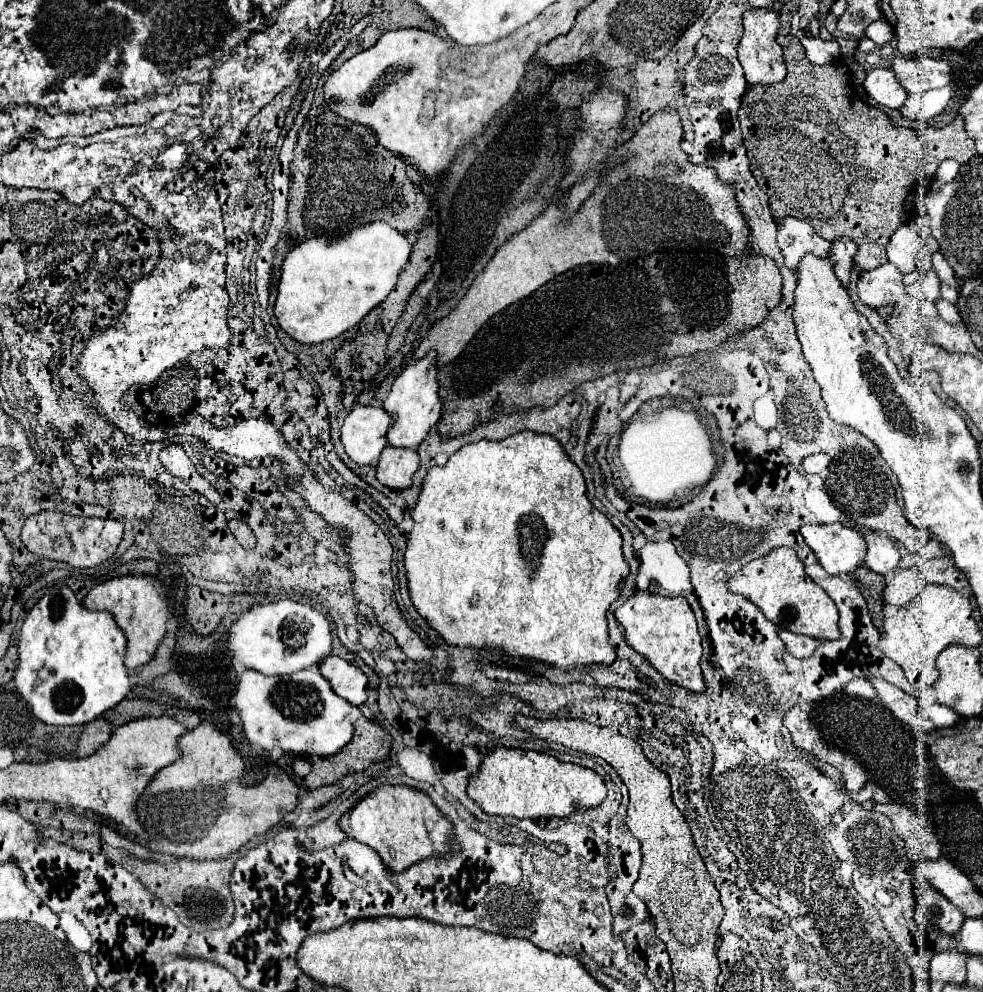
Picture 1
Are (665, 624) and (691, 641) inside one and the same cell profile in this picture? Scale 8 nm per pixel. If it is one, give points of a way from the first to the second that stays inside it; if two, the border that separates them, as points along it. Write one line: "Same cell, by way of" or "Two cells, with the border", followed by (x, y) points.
Same cell, by way of (683, 634)

